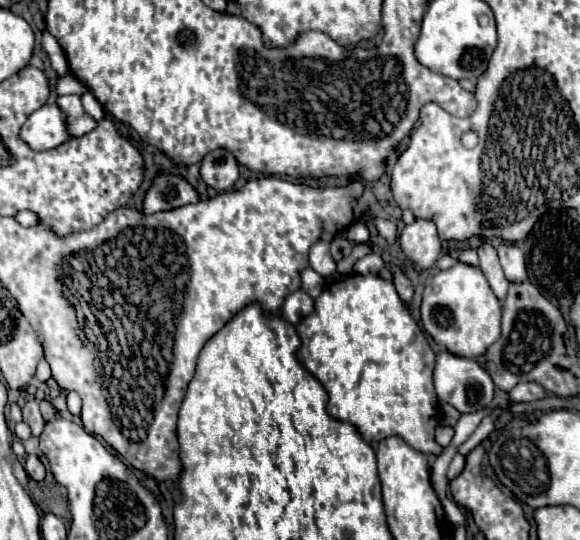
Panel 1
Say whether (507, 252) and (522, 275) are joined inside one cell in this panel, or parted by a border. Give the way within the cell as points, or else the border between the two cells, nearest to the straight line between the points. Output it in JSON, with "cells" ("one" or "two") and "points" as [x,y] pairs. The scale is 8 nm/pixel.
{"cells":"one","points":[[517,262]]}

